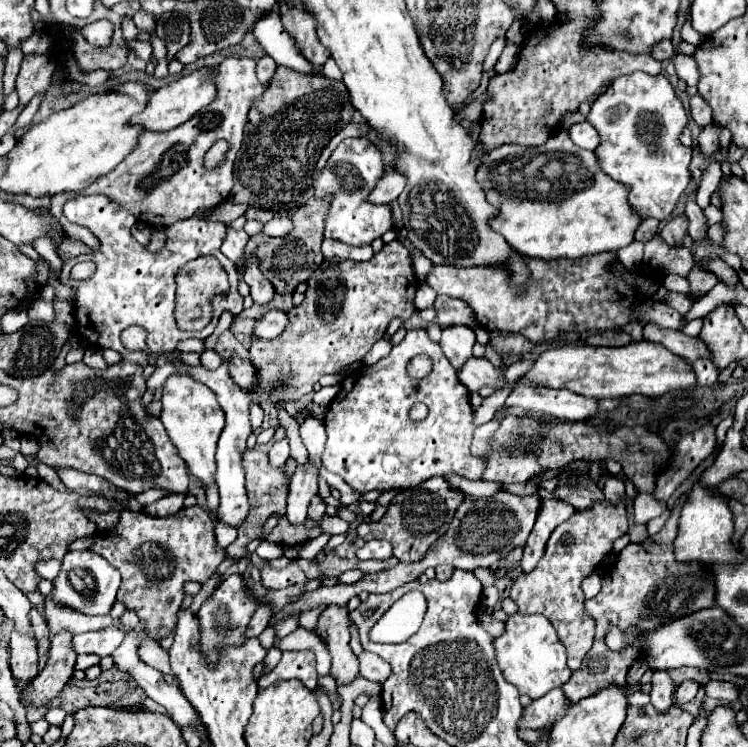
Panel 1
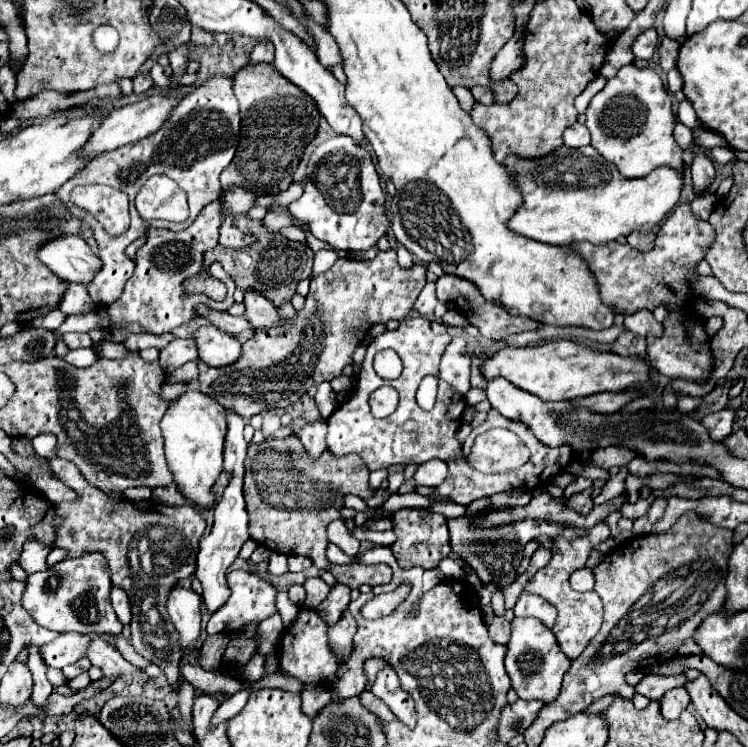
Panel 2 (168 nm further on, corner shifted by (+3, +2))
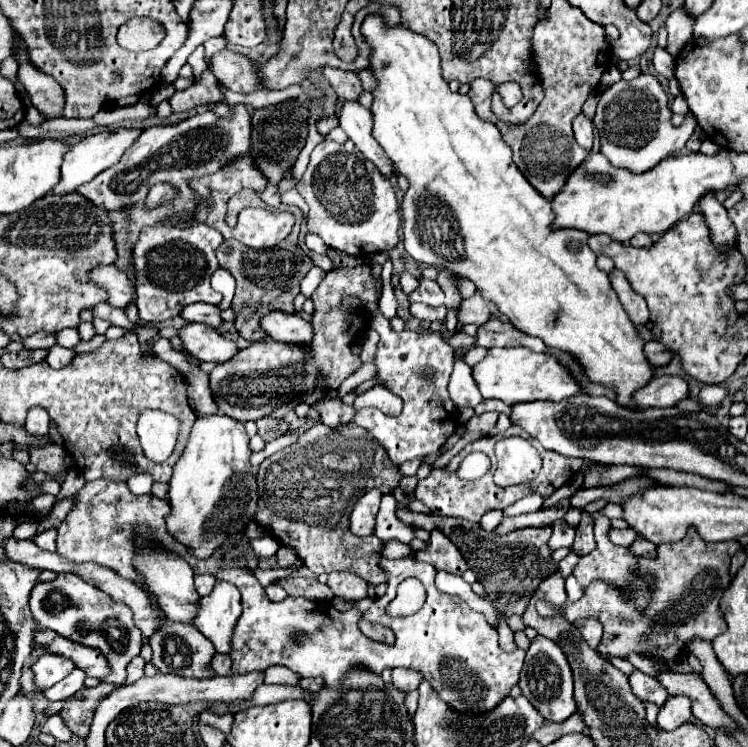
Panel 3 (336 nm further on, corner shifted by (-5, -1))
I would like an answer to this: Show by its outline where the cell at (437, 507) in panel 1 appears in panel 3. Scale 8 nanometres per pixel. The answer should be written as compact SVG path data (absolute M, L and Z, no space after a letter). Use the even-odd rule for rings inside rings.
M431 531L429 539L429 549L427 551L417 551L415 553L417 561L431 563L435 569L443 569L453 575L463 575L469 567L459 549L441 533L441 531Z

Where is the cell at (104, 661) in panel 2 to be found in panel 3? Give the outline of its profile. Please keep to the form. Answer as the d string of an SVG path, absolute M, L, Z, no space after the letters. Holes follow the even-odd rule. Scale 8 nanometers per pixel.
M55 637L51 643L43 645L43 649L47 653L63 655L65 659L71 659L77 669L85 671L87 677L101 679L101 677L105 677L109 673L109 663L105 661L105 657L99 651L89 649L89 647L83 647L79 643L71 643L69 639Z

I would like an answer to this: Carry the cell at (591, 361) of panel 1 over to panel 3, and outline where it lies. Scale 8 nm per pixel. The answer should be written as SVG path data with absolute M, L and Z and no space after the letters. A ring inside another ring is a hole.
M525 347L489 349L487 355L477 365L471 367L471 371L473 371L475 383L477 383L483 399L501 399L509 407L513 407L517 403L539 401L539 399L561 401L561 399L581 393L577 381L551 355L535 353Z

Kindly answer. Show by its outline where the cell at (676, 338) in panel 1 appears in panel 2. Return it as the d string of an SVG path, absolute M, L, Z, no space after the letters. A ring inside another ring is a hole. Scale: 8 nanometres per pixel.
M639 310L633 316L625 316L625 328L637 336L663 336L663 324L657 322L649 310Z

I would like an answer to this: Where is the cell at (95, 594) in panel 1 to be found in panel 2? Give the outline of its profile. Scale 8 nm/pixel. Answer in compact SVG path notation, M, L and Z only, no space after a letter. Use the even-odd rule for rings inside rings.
M99 552L83 554L79 558L65 558L45 572L31 574L25 586L23 606L45 628L57 632L79 634L119 634L123 624L111 608L111 570ZM79 600L79 608L75 602Z

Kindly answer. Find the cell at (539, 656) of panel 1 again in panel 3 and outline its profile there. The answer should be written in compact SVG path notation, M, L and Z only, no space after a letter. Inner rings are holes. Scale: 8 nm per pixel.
M539 635L537 639L531 641L531 647L527 651L525 665L521 671L519 687L521 687L521 693L531 701L531 705L535 705L535 709L547 721L561 723L563 719L569 719L577 711L577 703L573 697L573 677L571 677L567 657L555 641L543 637L543 635Z

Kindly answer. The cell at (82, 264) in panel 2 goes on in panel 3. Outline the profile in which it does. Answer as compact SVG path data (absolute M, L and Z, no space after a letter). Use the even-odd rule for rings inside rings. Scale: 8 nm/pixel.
M101 265L91 271L91 279L103 287L109 295L109 305L127 309L135 301L135 289L125 273L121 273L115 265Z

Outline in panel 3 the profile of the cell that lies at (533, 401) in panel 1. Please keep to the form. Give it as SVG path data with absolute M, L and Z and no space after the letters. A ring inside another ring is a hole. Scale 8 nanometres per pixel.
M679 375L655 377L647 387L635 393L639 407L675 407L679 401L689 397L689 385Z

